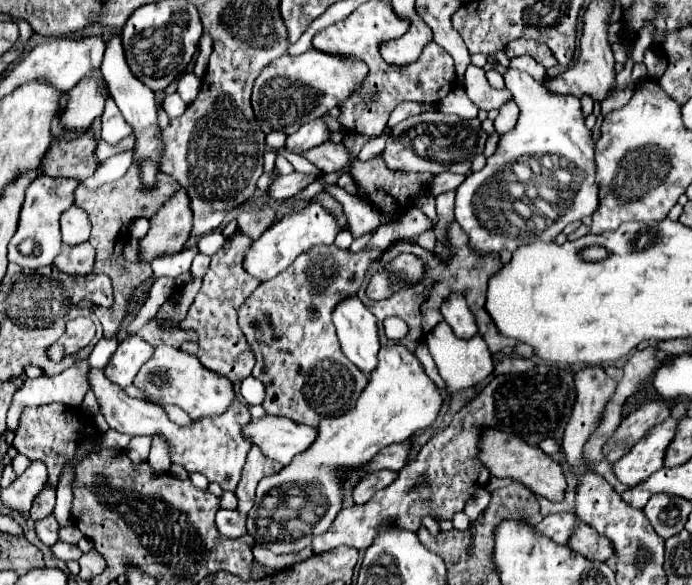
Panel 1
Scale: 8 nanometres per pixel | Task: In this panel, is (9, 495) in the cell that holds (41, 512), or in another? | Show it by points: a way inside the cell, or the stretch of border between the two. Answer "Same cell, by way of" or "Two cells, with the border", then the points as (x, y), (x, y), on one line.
Two cells, with the border (30, 512), (33, 499), (39, 494), (39, 491), (41, 491), (42, 486), (45, 486), (48, 482)

